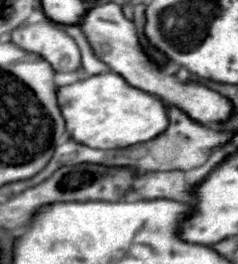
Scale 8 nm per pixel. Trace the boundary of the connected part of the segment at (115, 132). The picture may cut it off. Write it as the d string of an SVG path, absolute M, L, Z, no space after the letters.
M114 72L96 74L70 86L60 86L56 94L58 106L66 120L66 130L70 132L72 140L78 144L88 144L90 148L126 148L152 140L168 126L164 102L148 92L132 88L122 76L116 76Z

